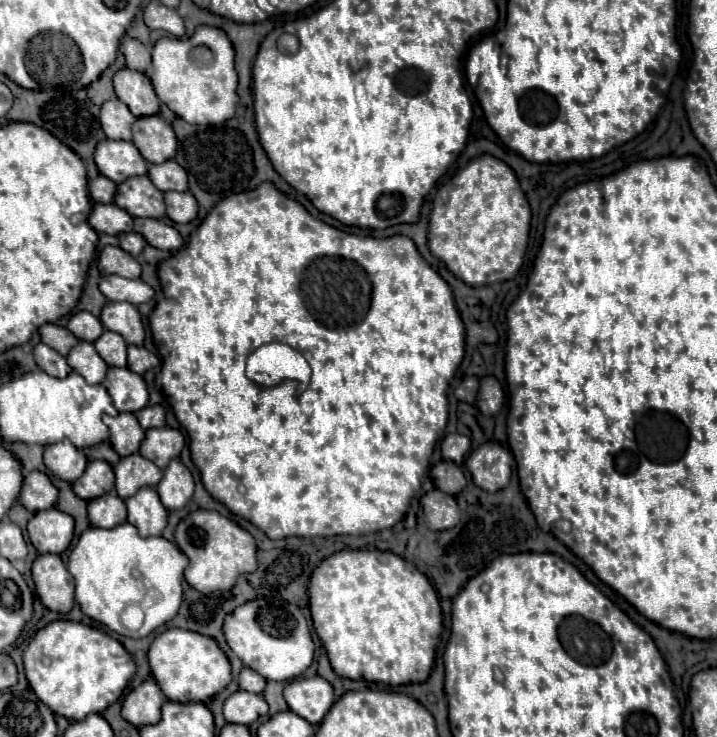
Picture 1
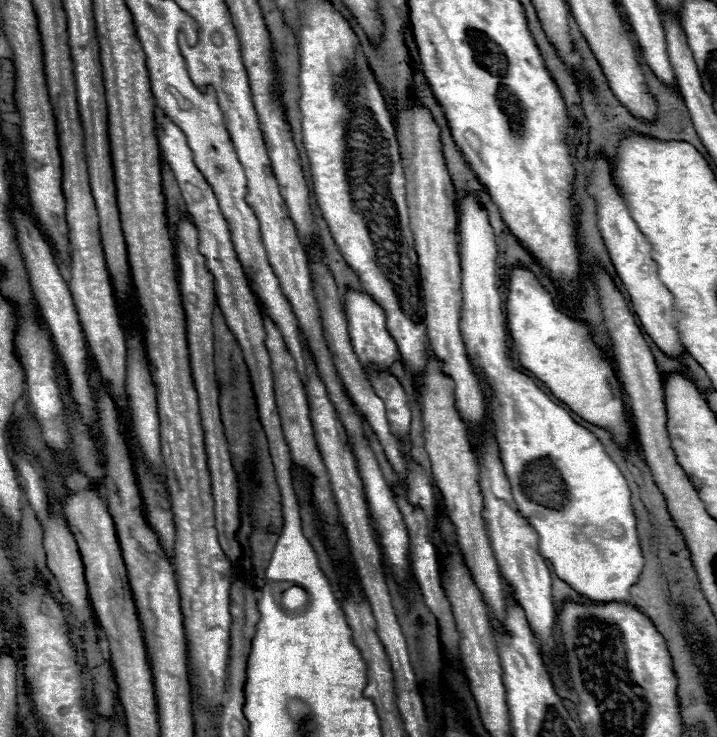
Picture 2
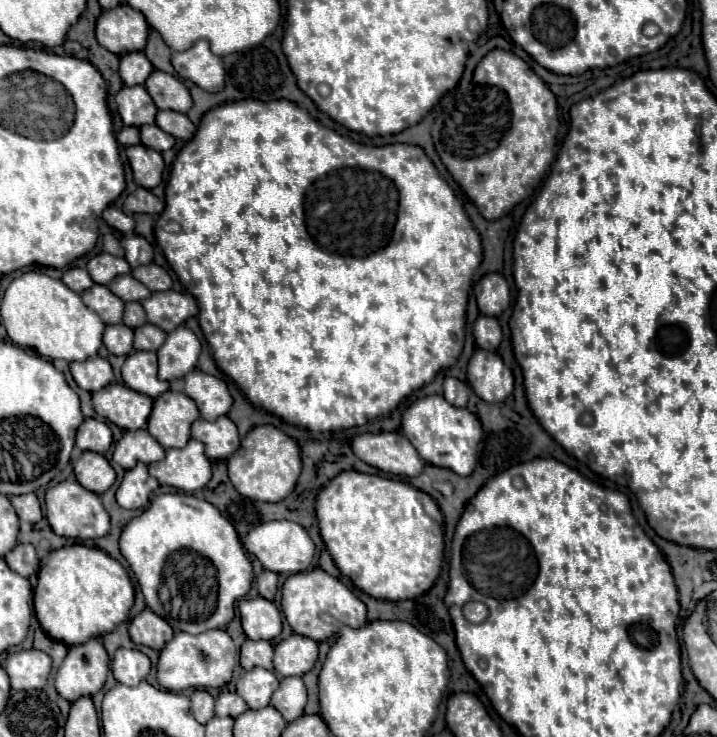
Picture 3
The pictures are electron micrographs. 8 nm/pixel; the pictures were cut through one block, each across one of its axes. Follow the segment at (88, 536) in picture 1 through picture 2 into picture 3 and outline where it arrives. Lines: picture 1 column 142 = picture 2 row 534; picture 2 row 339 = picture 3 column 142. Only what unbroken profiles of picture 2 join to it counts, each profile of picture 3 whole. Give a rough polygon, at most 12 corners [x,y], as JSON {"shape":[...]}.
{"shape":[[148,466],[126,472],[116,500],[122,508],[142,508],[158,480]]}

